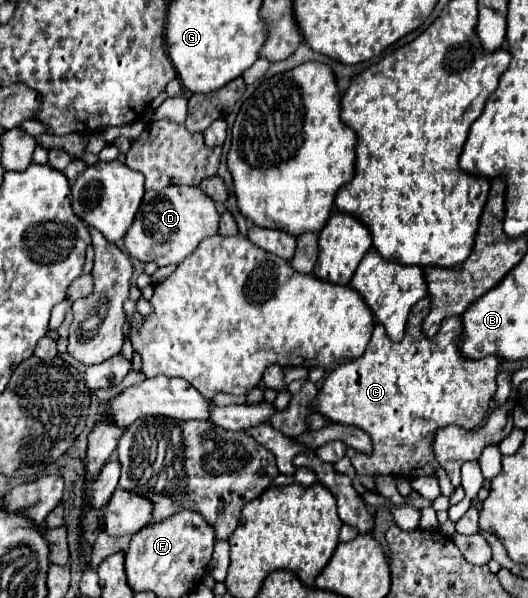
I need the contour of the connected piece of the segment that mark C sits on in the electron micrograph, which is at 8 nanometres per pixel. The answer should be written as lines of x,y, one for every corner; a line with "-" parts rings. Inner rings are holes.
448,317
442,321
440,331
432,339
424,337
420,329
408,327
404,339
394,343
386,339
384,327
376,325
364,355
338,365
326,377
312,411
322,413
334,423
356,425
372,437
370,455
350,447
346,449
346,455
358,475
434,475
438,477
444,497
454,493
448,475
434,457
434,435
438,429
448,425
458,425
462,429
478,427
488,411
490,399
496,393
498,373
496,357
470,361
460,355
460,333
460,317

